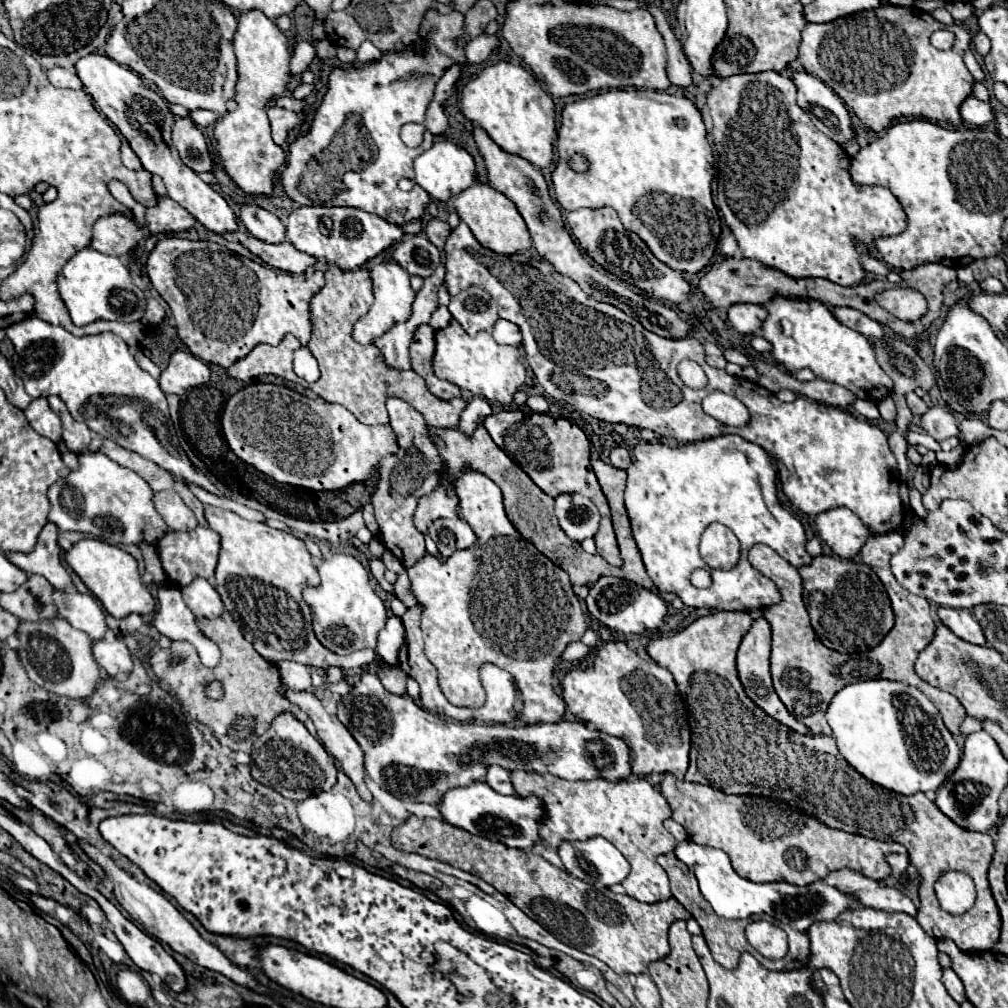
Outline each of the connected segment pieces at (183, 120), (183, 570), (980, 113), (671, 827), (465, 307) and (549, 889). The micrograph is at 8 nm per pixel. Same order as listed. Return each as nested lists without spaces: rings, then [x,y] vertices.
[[[177,117],[173,125],[173,143],[181,155],[181,161],[195,173],[211,171],[211,159],[203,133],[191,121],[191,117]]]
[[[197,525],[193,531],[169,531],[157,543],[157,553],[161,559],[163,571],[167,579],[179,587],[189,585],[195,577],[211,579],[217,567],[219,549],[221,549],[221,535],[217,535],[217,531],[209,529],[207,525]]]
[[[967,97],[965,103],[961,105],[961,117],[967,125],[975,125],[975,127],[985,127],[989,121],[993,121],[993,113],[991,113],[991,105],[983,103],[975,97]]]
[[[667,819],[665,823],[663,823],[665,827],[667,827],[667,831],[681,843],[681,841],[685,841],[687,839],[687,835],[685,835],[685,829],[677,823],[677,821],[673,821],[673,819]]]
[[[467,287],[453,295],[449,311],[469,335],[477,335],[479,331],[491,333],[495,321],[499,319],[497,303],[487,291],[479,287]]]
[[[409,817],[393,829],[391,843],[399,851],[419,853],[481,877],[499,893],[507,895],[531,919],[539,921],[559,941],[605,961],[619,975],[647,973],[649,963],[665,959],[671,951],[667,939],[671,923],[691,919],[689,911],[673,897],[661,903],[641,903],[629,895],[617,895],[607,887],[589,887],[589,883],[569,877],[567,871],[553,867],[535,853],[527,851],[525,855],[525,851],[471,835],[443,819]]]

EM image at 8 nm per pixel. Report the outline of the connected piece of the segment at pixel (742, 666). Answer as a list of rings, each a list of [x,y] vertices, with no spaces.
[[[761,617],[761,619],[755,619],[749,633],[743,637],[741,645],[739,645],[739,651],[737,651],[737,671],[739,671],[739,679],[747,691],[747,695],[761,707],[765,709],[771,717],[775,717],[777,721],[781,721],[783,725],[787,725],[789,729],[797,731],[797,733],[809,733],[809,729],[793,719],[793,715],[789,715],[787,707],[781,703],[779,695],[773,691],[773,683],[771,683],[771,671],[769,671],[769,651],[771,651],[771,627],[769,623]]]

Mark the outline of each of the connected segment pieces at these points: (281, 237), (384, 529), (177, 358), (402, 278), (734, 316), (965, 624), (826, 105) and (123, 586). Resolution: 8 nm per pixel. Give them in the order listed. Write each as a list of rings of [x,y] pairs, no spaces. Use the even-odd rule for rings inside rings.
[[[245,205],[241,209],[241,221],[249,229],[255,239],[265,243],[283,243],[285,241],[285,225],[269,211],[257,205]]]
[[[389,397],[387,411],[391,417],[391,427],[399,437],[399,453],[381,461],[379,483],[377,483],[377,491],[371,497],[371,503],[375,507],[375,517],[379,523],[383,545],[397,559],[401,559],[405,567],[413,567],[413,563],[421,561],[427,555],[427,551],[425,551],[423,535],[415,529],[411,517],[417,509],[417,501],[437,487],[443,463],[435,445],[429,439],[427,423],[415,407],[405,403],[405,399]]]
[[[175,351],[167,369],[159,377],[159,385],[163,393],[183,395],[189,387],[201,385],[209,381],[209,365],[199,357],[183,351]]]
[[[395,261],[379,263],[379,265],[373,265],[369,273],[371,273],[371,281],[373,281],[375,303],[371,305],[367,315],[363,315],[353,325],[353,339],[361,345],[369,345],[377,337],[391,331],[393,325],[405,323],[405,319],[409,319],[409,315],[411,315],[411,305],[413,305],[413,299],[415,299],[415,291],[409,285],[409,273],[399,263],[395,263]]]
[[[737,303],[733,307],[729,307],[727,311],[731,325],[739,331],[739,333],[759,333],[761,323],[765,321],[765,317],[769,315],[765,311],[765,305],[757,305],[757,303]]]
[[[939,607],[939,619],[961,639],[975,643],[975,645],[985,645],[987,639],[983,635],[981,625],[977,619],[971,615],[967,609],[953,609],[953,607]]]
[[[805,71],[795,73],[793,81],[797,85],[797,103],[811,117],[813,125],[841,147],[847,147],[855,139],[855,127],[841,97],[819,77]]]
[[[83,539],[67,551],[65,561],[83,579],[83,583],[93,591],[93,595],[101,601],[101,605],[105,607],[105,611],[109,615],[121,619],[131,613],[147,615],[147,613],[155,611],[157,603],[141,581],[139,565],[137,565],[135,557],[129,555],[127,551],[123,551],[115,545],[109,545],[105,541],[99,541],[99,539]]]

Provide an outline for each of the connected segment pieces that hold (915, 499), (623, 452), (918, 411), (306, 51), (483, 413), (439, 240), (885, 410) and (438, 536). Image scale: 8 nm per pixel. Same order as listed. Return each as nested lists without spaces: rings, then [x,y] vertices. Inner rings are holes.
[[[911,489],[909,491],[909,495],[911,495],[911,499],[909,499],[909,505],[911,505],[911,509],[921,517],[921,515],[927,515],[927,509],[923,507],[923,501],[921,501],[921,493],[917,491],[917,489]]]
[[[615,447],[613,451],[611,451],[611,455],[609,455],[609,461],[611,461],[611,465],[615,465],[615,467],[619,467],[619,469],[625,469],[629,463],[631,463],[631,455],[629,455],[629,451],[625,449],[625,447]]]
[[[907,393],[907,403],[909,403],[909,409],[913,411],[913,415],[923,415],[929,409],[927,403],[917,393]]]
[[[315,41],[297,43],[295,51],[293,51],[293,57],[291,57],[291,73],[293,75],[303,73],[311,65],[313,59],[315,59]]]
[[[471,397],[461,419],[459,419],[459,429],[465,433],[465,435],[471,435],[473,429],[483,423],[485,417],[489,417],[493,413],[493,407],[487,399],[481,399],[481,397]]]
[[[433,217],[429,223],[427,223],[427,227],[425,227],[425,233],[427,233],[427,237],[429,237],[429,241],[443,253],[443,245],[445,245],[445,239],[447,239],[447,235],[451,233],[451,227],[449,227],[449,223],[447,221],[443,221],[443,219],[437,219],[437,217]]]
[[[885,397],[877,407],[879,407],[879,413],[885,421],[895,421],[895,405],[893,405],[891,397]]]
[[[437,519],[429,525],[429,535],[443,557],[451,557],[459,549],[475,545],[477,537],[463,519]]]

